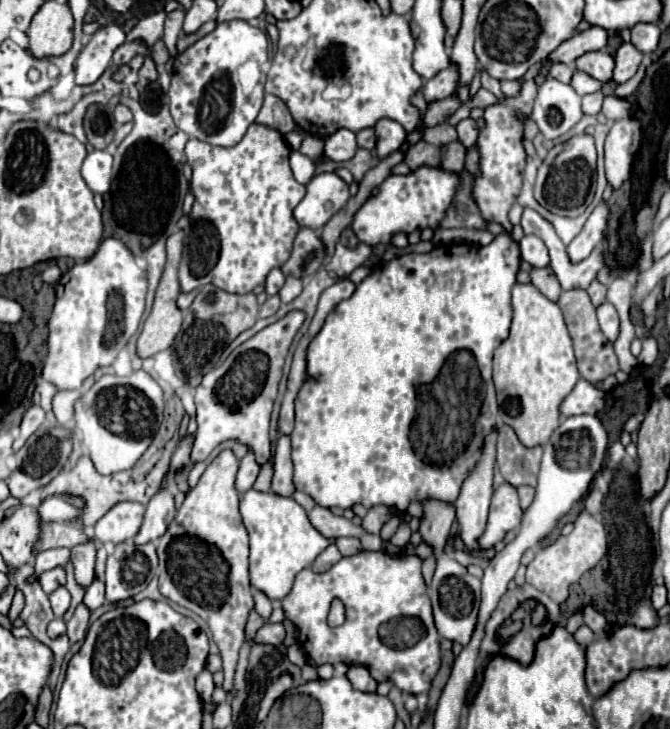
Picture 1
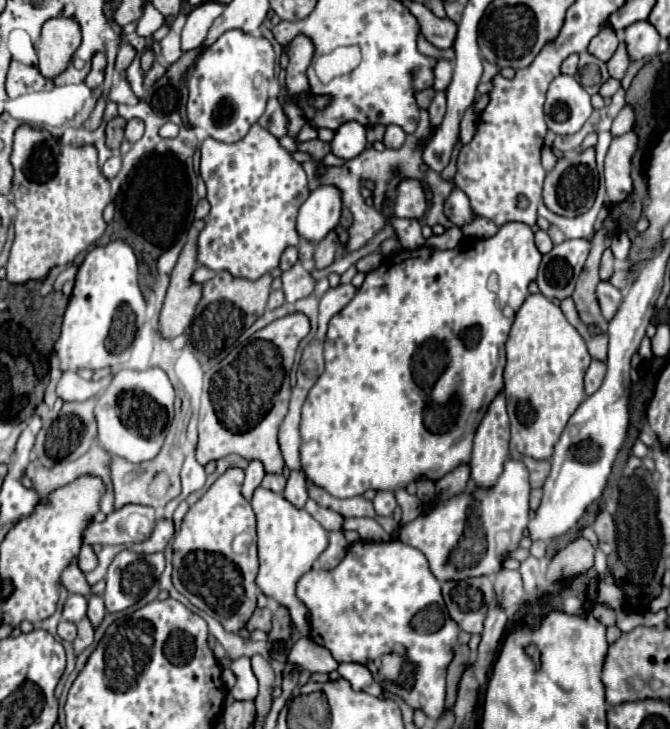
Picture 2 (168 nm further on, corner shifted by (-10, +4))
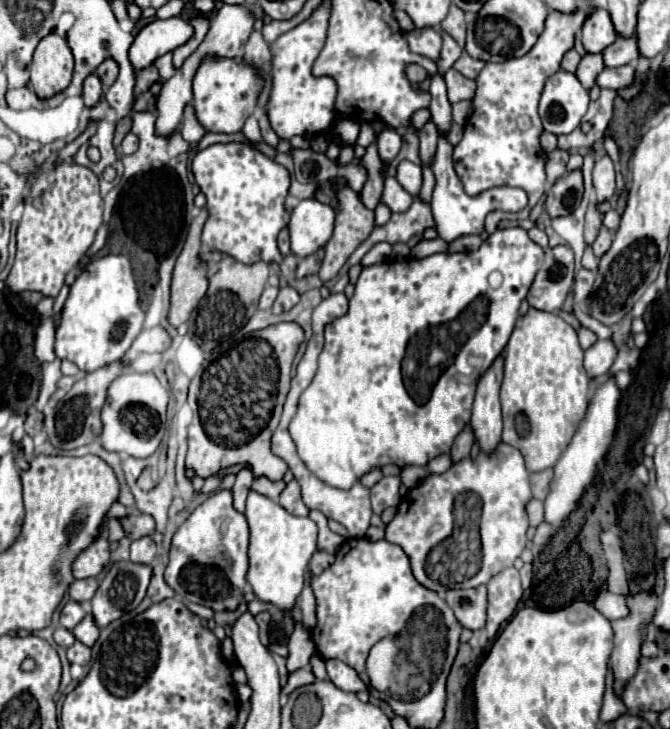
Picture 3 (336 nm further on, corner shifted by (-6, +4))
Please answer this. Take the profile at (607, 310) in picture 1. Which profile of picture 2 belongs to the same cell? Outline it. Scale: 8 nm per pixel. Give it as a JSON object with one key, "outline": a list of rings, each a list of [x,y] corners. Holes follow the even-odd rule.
{"outline":[[[600,281],[598,287],[596,287],[596,299],[600,303],[600,311],[606,319],[612,319],[620,301],[622,301],[622,293],[612,287],[608,281]]]}

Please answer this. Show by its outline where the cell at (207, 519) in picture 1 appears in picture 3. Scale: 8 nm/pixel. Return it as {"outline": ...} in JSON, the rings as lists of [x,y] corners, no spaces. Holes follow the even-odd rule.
{"outline":[[[220,489],[200,503],[178,527],[170,545],[166,583],[184,599],[218,611],[236,611],[244,601],[248,575],[248,521],[232,505],[232,491]]]}

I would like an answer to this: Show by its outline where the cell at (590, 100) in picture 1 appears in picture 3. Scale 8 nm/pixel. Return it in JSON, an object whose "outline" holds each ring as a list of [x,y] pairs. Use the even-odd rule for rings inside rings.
{"outline":[[[622,65],[616,69],[604,69],[598,77],[596,83],[602,89],[622,89],[630,85],[634,79],[634,67],[632,65]]]}

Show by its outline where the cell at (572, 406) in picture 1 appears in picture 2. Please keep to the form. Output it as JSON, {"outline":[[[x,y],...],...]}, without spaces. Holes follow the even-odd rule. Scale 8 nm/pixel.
{"outline":[[[592,359],[588,371],[586,371],[586,379],[584,379],[584,387],[586,387],[586,395],[592,395],[594,391],[598,391],[598,387],[602,385],[602,379],[606,375],[606,363]]]}

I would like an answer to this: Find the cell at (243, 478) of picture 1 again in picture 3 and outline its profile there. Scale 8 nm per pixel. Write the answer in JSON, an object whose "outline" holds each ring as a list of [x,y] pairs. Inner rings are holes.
{"outline":[[[244,467],[244,469],[238,473],[238,477],[236,477],[236,483],[234,483],[234,487],[232,487],[232,493],[234,493],[234,507],[236,507],[240,513],[244,513],[246,495],[248,495],[248,491],[250,491],[250,485],[252,485],[252,481],[254,481],[254,475],[252,475],[252,471]]]}

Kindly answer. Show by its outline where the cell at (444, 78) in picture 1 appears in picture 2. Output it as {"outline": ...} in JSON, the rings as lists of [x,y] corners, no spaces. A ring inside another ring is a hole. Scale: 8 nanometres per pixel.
{"outline":[[[444,91],[436,93],[436,97],[432,99],[432,103],[428,107],[428,113],[430,113],[430,125],[436,129],[442,123],[444,113],[446,113],[446,93]]]}

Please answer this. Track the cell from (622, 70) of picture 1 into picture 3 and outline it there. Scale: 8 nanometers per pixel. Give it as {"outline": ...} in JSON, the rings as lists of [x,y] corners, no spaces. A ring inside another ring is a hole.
{"outline":[[[586,53],[586,55],[582,57],[582,61],[580,61],[580,65],[578,65],[576,77],[578,77],[578,81],[584,85],[584,89],[590,91],[590,89],[594,87],[596,77],[598,77],[602,71],[604,71],[604,59],[602,59],[602,55],[600,55],[600,53],[598,53],[598,55]]]}

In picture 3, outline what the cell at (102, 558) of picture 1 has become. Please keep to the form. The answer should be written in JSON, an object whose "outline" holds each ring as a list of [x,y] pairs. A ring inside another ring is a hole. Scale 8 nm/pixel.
{"outline":[[[76,579],[76,581],[70,583],[68,593],[70,593],[70,597],[74,601],[82,603],[82,601],[90,601],[94,597],[96,589],[98,589],[98,581],[96,579],[80,579],[80,581]]]}

